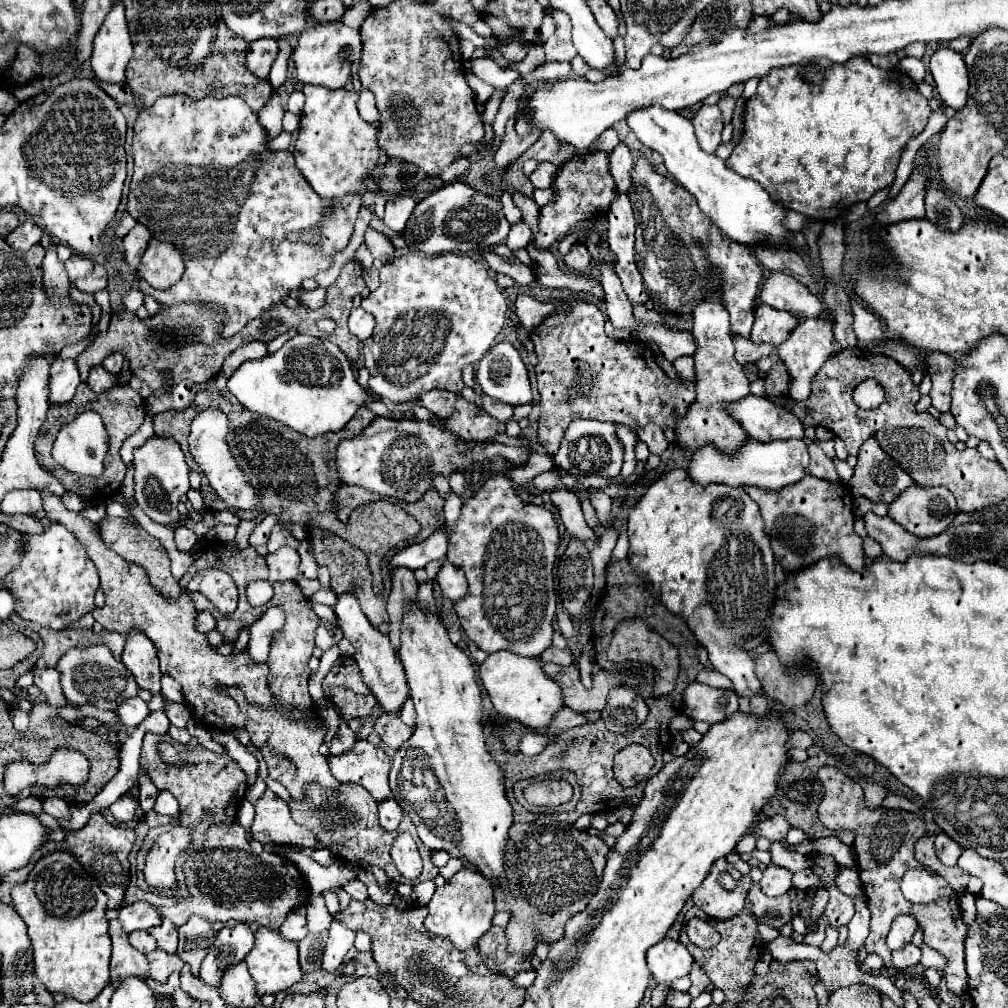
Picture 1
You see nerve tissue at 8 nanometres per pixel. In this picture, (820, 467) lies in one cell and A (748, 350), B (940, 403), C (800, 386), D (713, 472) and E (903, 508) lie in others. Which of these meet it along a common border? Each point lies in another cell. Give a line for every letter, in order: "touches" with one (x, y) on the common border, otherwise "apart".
A: apart
B: apart
C: apart
D: touches (809, 460)
E: apart

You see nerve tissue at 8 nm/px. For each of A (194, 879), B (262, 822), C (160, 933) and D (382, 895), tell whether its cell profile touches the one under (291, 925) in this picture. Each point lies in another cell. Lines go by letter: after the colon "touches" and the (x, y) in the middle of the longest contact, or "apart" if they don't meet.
A: touches (288, 914)
B: apart
C: apart
D: apart

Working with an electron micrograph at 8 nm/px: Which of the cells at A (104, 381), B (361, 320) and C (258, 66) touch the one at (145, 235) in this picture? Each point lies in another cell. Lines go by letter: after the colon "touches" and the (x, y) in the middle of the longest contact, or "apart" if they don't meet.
A: apart
B: apart
C: apart

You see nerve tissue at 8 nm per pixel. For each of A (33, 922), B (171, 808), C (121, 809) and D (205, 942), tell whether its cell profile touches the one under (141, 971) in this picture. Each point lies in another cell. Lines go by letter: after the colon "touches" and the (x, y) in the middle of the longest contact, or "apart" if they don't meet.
A: touches (111, 952)
B: apart
C: apart
D: apart

